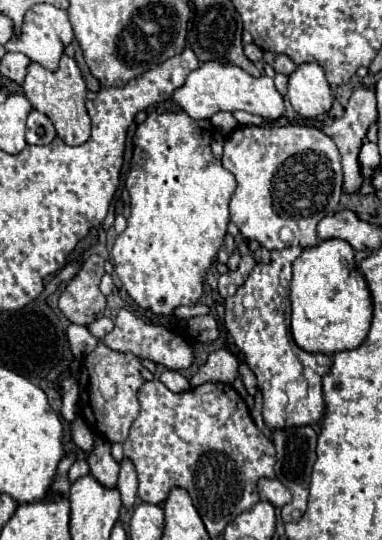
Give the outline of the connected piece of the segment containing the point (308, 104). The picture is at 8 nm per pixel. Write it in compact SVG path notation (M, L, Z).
M317 63L299 65L289 75L287 99L291 101L293 109L305 119L327 113L331 109L333 95L323 69Z

